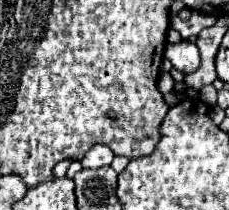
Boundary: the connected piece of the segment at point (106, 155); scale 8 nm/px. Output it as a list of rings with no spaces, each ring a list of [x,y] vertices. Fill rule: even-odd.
[[[95,145],[95,149],[89,149],[87,151],[87,155],[83,157],[83,167],[87,167],[87,169],[99,169],[99,167],[107,167],[107,165],[111,165],[111,161],[113,161],[113,153],[105,147],[105,145]]]

